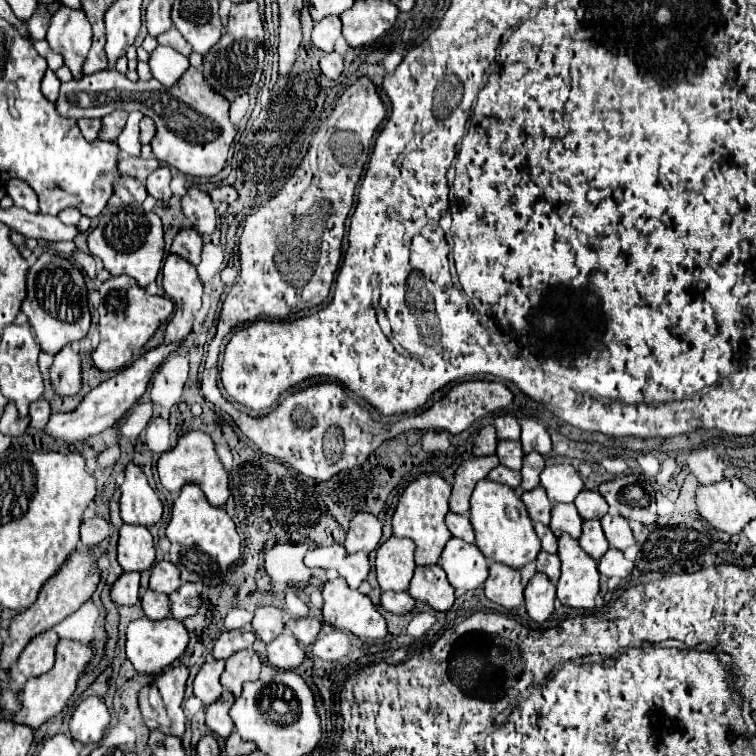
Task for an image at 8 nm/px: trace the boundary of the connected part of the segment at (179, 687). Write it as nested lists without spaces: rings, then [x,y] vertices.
[[[185,666],[179,668],[167,668],[163,674],[159,674],[153,680],[153,686],[159,690],[163,700],[163,710],[151,708],[147,702],[147,688],[139,694],[139,708],[143,714],[143,720],[149,730],[159,730],[163,734],[171,736],[183,736],[185,732],[185,714],[183,714],[183,696],[185,696],[185,682],[187,682],[189,670]]]

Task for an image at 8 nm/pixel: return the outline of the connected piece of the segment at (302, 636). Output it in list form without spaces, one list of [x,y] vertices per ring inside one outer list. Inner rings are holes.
[[[291,618],[285,626],[295,634],[295,638],[303,646],[311,646],[321,630],[321,622],[317,618]]]

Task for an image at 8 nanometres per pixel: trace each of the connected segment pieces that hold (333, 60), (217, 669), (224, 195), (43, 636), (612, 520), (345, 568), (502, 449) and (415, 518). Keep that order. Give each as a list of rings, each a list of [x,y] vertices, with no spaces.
[[[331,52],[331,54],[325,54],[321,58],[321,70],[327,78],[331,80],[337,80],[343,72],[343,56],[337,54],[337,52]]]
[[[213,660],[213,662],[205,662],[203,668],[199,670],[199,674],[195,676],[193,688],[195,688],[195,696],[201,698],[201,702],[205,706],[213,704],[215,700],[219,700],[223,686],[219,682],[221,674],[223,674],[225,662],[223,660]]]
[[[221,186],[217,190],[211,190],[211,198],[213,198],[213,202],[233,204],[237,200],[237,190],[233,186]]]
[[[45,630],[39,636],[35,636],[19,656],[19,670],[27,678],[49,672],[55,662],[57,640],[59,640],[59,636],[55,634],[55,630]]]
[[[609,512],[607,516],[603,516],[601,524],[603,524],[603,532],[605,532],[611,548],[627,550],[629,546],[635,544],[635,538],[633,538],[633,532],[629,528],[629,522],[623,520],[623,516],[619,516],[617,512]]]
[[[341,544],[323,546],[307,552],[305,556],[307,566],[319,566],[319,568],[335,568],[351,588],[359,588],[359,584],[369,574],[369,558],[365,552],[349,554]]]
[[[501,440],[497,444],[499,462],[511,470],[521,470],[523,466],[523,450],[519,440]]]
[[[437,474],[419,476],[399,496],[397,510],[395,510],[393,520],[391,520],[393,534],[395,536],[407,536],[417,544],[415,564],[419,564],[419,566],[437,564],[443,546],[451,538],[451,532],[445,524],[445,514],[449,512],[449,496],[451,496],[451,486]]]

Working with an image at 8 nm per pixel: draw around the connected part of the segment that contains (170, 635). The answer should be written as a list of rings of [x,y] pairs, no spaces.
[[[139,618],[127,626],[125,648],[127,648],[127,658],[133,662],[133,666],[139,674],[153,674],[155,676],[155,674],[163,672],[163,668],[173,664],[177,658],[181,658],[181,654],[187,648],[187,642],[189,642],[189,634],[179,620],[165,618],[165,620],[153,622],[149,618]]]

